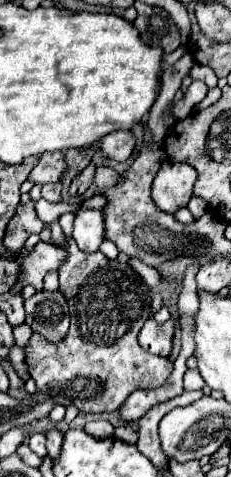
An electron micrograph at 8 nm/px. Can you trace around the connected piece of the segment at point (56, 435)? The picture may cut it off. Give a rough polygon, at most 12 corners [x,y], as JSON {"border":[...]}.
{"border":[[57,426],[45,430],[47,452],[51,458],[59,454],[63,434]]}

